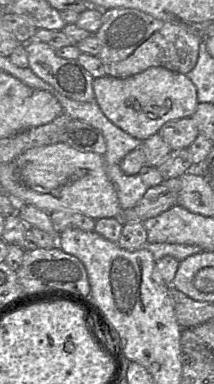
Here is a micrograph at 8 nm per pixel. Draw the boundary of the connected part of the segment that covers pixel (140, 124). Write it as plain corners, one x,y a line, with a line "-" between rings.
150,67
126,78
105,75
93,80
94,101
104,115
132,137
143,141
166,122
191,117
198,105
197,89
182,73
164,67

